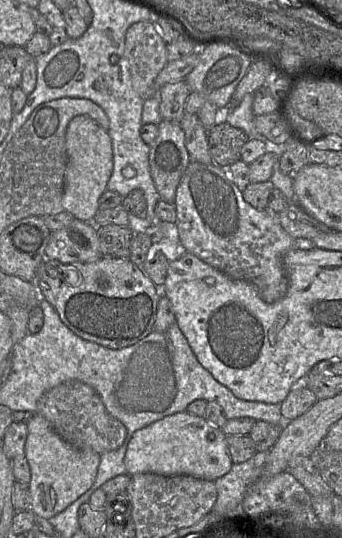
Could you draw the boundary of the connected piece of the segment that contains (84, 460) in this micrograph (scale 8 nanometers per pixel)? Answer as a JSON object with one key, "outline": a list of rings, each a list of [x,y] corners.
{"outline":[[[40,414],[31,415],[25,443],[25,457],[29,463],[30,509],[47,520],[65,510],[93,485],[100,454],[91,449],[76,448],[64,441]]]}

